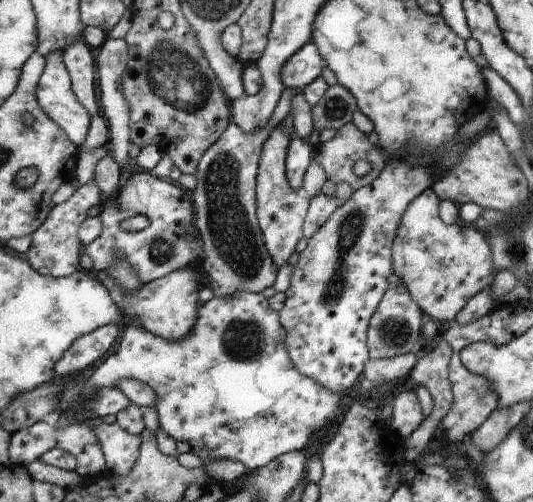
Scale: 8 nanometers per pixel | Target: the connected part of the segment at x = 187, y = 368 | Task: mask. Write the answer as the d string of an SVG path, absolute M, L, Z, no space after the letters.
M237 292L232 296L226 298L213 298L211 301L202 304L202 307L197 310L196 320L192 332L189 332L188 336L182 337L178 340L167 341L162 337L153 335L150 331L137 325L123 324L123 329L114 350L109 352L109 357L103 360L103 363L92 372L89 380L86 381L84 388L81 390L80 401L72 406L67 412L61 413L56 416L57 425L64 428L65 426L73 425L77 420L80 420L81 416L85 416L89 419L88 407L89 400L92 400L93 396L98 394L101 388L115 388L117 380L123 378L131 378L134 380L142 381L149 385L149 387L155 392L156 399L161 404L161 419L160 428L176 439L176 441L184 441L191 446L191 452L195 453L201 458L203 466L209 462L215 460L231 460L240 461L243 465L247 466L249 471L258 470L263 466L266 466L270 461L277 459L280 455L300 451L307 445L307 441L311 439L311 435L315 431L319 431L321 427L325 427L333 417L335 417L335 411L339 407L339 394L333 393L330 389L327 389L324 385L321 385L318 381L311 379L310 377L303 376L302 373L295 367L293 360L286 352L286 347L283 345L283 341L286 338L286 331L282 328L281 322L278 316L278 312L272 309L268 304L268 299L263 294L252 294L245 292Z

